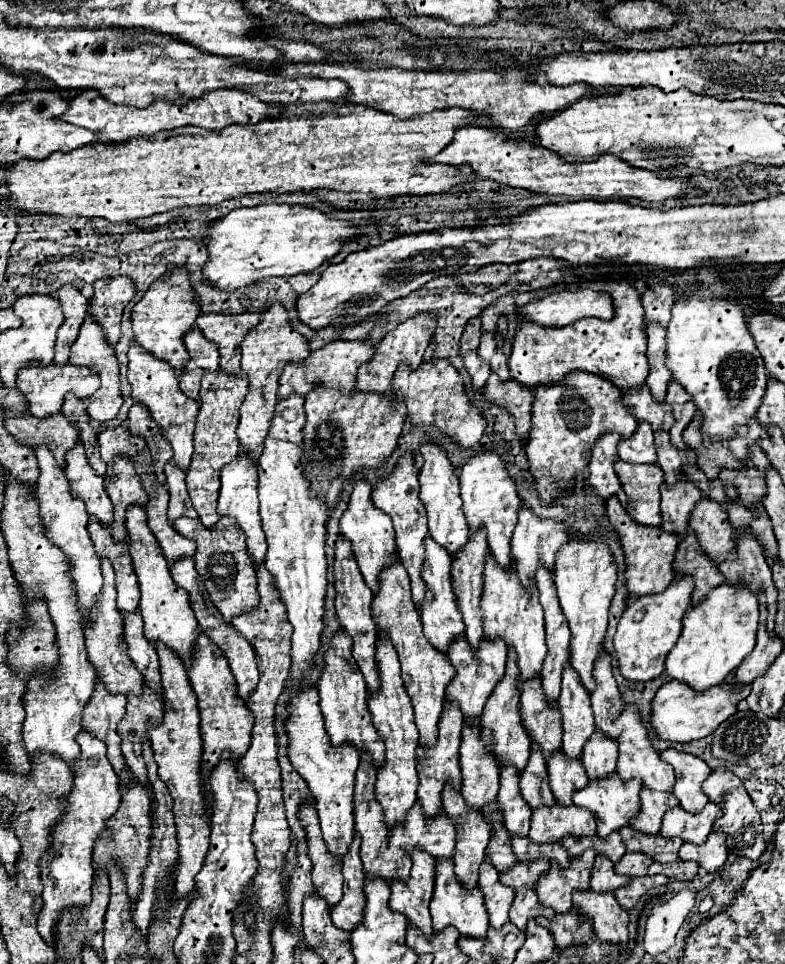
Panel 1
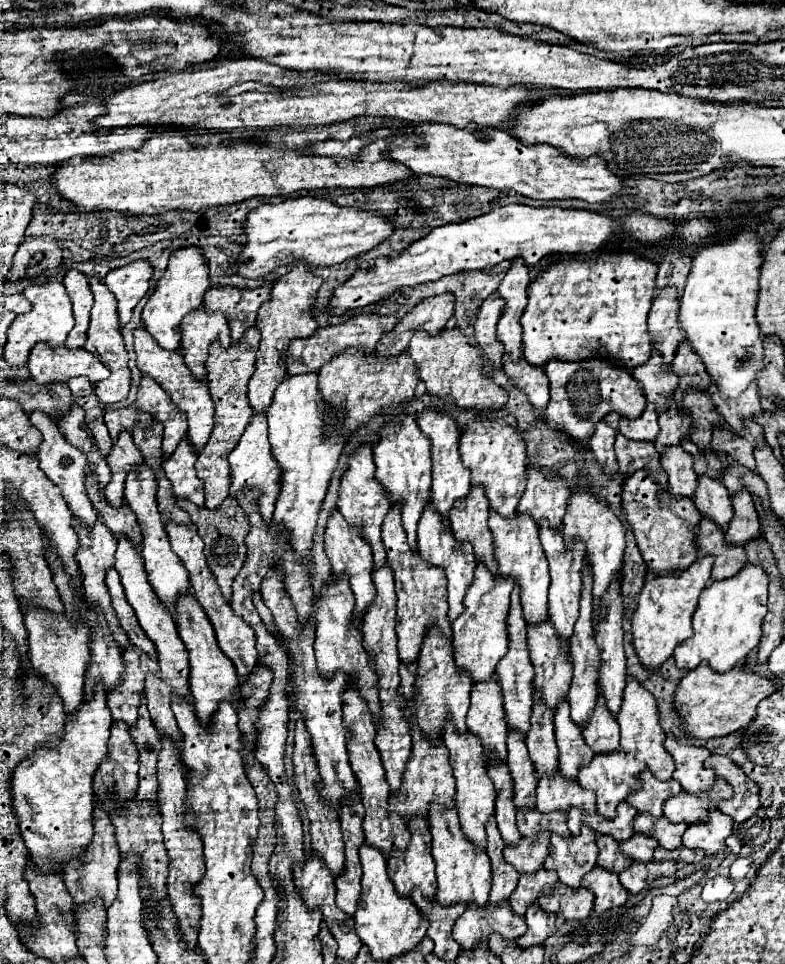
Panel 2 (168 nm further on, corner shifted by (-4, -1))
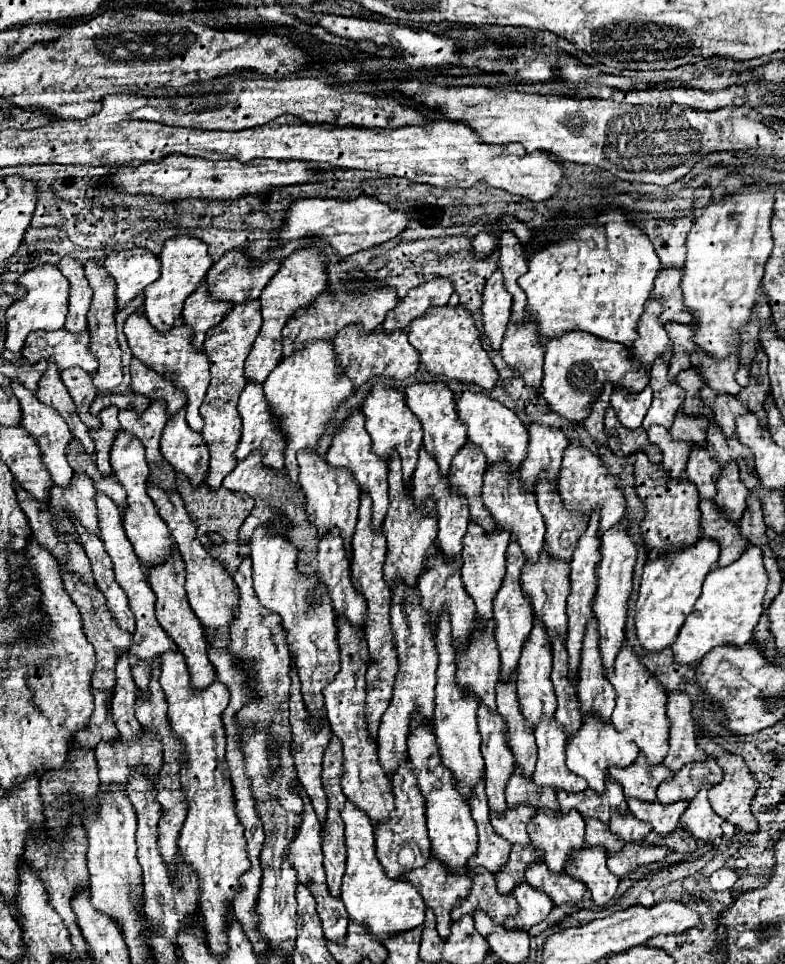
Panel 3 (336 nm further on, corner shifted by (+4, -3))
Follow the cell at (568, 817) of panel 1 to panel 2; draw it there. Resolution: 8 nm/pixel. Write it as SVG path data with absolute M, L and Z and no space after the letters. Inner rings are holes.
M556 769L556 775L552 775L552 779L540 779L536 789L536 809L540 813L568 811L570 807L594 813L596 795L592 795L592 791L584 791L576 779L568 783L568 779L560 775L560 769Z

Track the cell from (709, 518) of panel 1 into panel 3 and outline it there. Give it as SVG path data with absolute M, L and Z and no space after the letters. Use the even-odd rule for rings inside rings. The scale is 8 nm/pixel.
M692 445L688 467L686 467L686 479L692 481L698 489L700 499L710 499L716 495L716 481L722 473L722 467L708 455L708 449L696 449Z

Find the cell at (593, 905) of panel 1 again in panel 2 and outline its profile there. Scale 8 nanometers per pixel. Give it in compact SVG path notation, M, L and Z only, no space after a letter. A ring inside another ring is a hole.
M598 865L588 875L584 875L582 887L590 889L596 895L594 899L596 913L604 913L610 911L612 907L620 907L628 899L628 891L620 885L618 875L614 871L604 871Z

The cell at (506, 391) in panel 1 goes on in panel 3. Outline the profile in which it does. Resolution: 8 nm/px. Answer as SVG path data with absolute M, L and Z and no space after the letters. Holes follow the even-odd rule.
M524 319L520 325L512 325L510 321L500 353L528 387L542 389L544 345L536 345L536 325L532 321Z

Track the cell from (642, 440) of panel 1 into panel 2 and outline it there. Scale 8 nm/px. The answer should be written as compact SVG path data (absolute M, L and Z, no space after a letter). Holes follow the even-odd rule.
M648 403L640 417L636 417L636 419L622 417L618 429L628 439L654 441L656 435L658 435L658 413L656 413L656 407L652 407L652 403Z

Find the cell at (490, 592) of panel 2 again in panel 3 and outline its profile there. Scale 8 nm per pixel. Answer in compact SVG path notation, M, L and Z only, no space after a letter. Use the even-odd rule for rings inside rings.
M468 525L468 533L464 535L464 553L462 553L462 583L466 593L476 603L476 613L480 615L480 627L484 629L486 623L492 619L492 601L498 593L502 579L506 575L506 549L508 549L508 533L492 533L492 537L484 537L476 525Z

